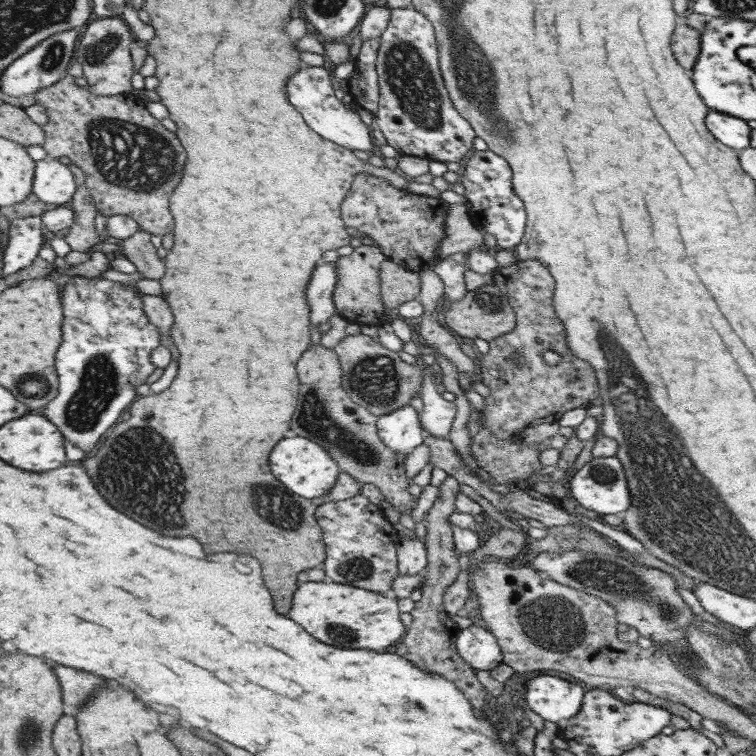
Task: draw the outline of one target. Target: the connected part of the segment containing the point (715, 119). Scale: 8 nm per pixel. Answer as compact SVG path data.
M709 110L705 115L704 123L720 144L733 151L739 152L750 147L747 121Z

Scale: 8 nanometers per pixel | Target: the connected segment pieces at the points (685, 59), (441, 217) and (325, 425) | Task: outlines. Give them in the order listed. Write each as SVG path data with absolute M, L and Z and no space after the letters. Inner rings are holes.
M678 22L672 32L671 50L677 60L677 64L685 70L691 71L699 54L699 33L688 25Z
M361 172L344 200L342 214L347 226L369 236L389 260L421 273L439 263L441 243L448 232L449 206L441 196L432 198L399 190L387 180Z
M320 343L311 346L304 353L304 357L299 358L297 374L299 374L301 384L298 384L299 400L297 402L299 404L295 414L293 414L293 430L295 430L295 434L301 434L303 438L310 438L313 442L320 443L336 459L342 472L351 474L363 484L373 484L379 487L386 496L386 500L399 513L411 514L415 510L415 506L417 506L417 497L411 496L411 492L409 492L411 482L407 478L407 474L405 474L406 453L398 453L385 443L378 430L379 417L352 400L344 387L344 367L341 365L336 350L325 348Z

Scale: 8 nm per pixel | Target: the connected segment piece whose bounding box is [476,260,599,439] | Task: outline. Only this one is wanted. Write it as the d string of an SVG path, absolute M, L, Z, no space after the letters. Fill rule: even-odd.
M517 260L508 267L499 267L493 272L493 284L507 295L511 306L516 311L517 324L513 332L504 334L490 342L489 354L478 360L484 378L483 384L489 388L489 396L485 397L485 408L476 418L480 428L487 428L501 439L519 436L520 432L533 424L542 422L561 422L561 416L575 408L590 408L593 398L599 396L595 368L573 353L569 347L568 330L559 319L554 305L556 292L555 277L541 261ZM545 351L555 351L561 357L556 366L547 366L543 361Z

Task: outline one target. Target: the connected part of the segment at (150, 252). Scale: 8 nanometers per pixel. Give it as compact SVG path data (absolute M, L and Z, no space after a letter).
M140 228L137 234L123 240L122 254L142 274L143 278L161 280L166 273L166 262L157 256L157 248L151 242L151 233Z

